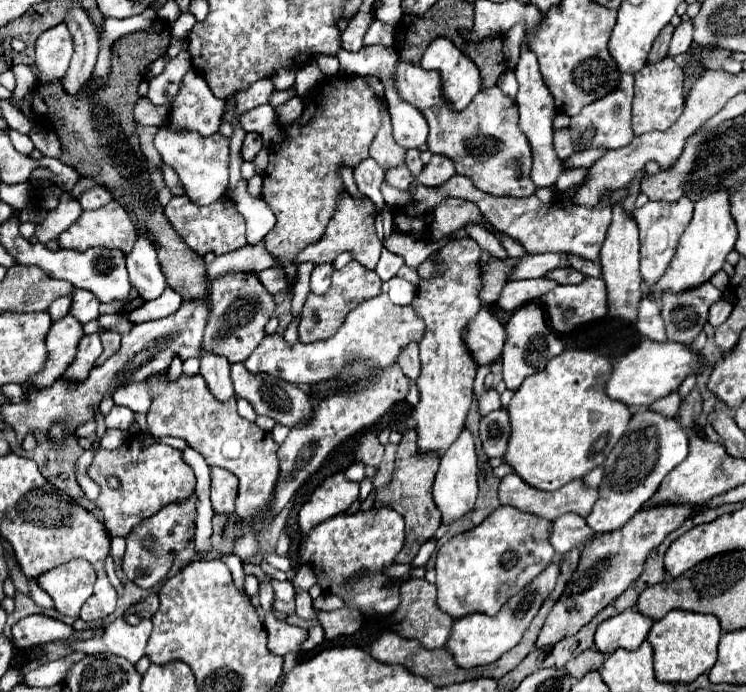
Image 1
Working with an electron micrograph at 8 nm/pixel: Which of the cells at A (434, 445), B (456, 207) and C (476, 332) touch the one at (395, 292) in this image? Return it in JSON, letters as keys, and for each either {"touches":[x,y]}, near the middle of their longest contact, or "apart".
{"A":{"touches":[414,297]},"B":"apart","C":"apart"}

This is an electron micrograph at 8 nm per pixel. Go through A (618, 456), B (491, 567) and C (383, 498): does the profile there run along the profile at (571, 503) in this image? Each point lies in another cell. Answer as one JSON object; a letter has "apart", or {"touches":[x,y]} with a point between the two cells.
{"A":{"touches":[594,502]},"B":{"touches":[527,512]},"C":"apart"}

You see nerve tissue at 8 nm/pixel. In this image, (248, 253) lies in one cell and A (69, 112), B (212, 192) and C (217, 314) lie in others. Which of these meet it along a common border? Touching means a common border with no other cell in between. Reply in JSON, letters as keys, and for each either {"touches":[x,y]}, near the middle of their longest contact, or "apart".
{"A":{"touches":[205,274]},"B":"apart","C":{"touches":[233,272]}}

